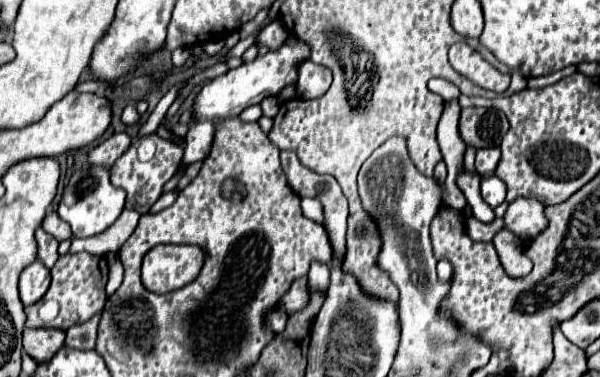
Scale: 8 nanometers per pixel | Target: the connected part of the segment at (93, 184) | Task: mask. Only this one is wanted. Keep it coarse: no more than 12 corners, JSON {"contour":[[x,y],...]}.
{"contour":[[109,168],[73,172],[57,214],[75,238],[105,232],[125,206]]}

